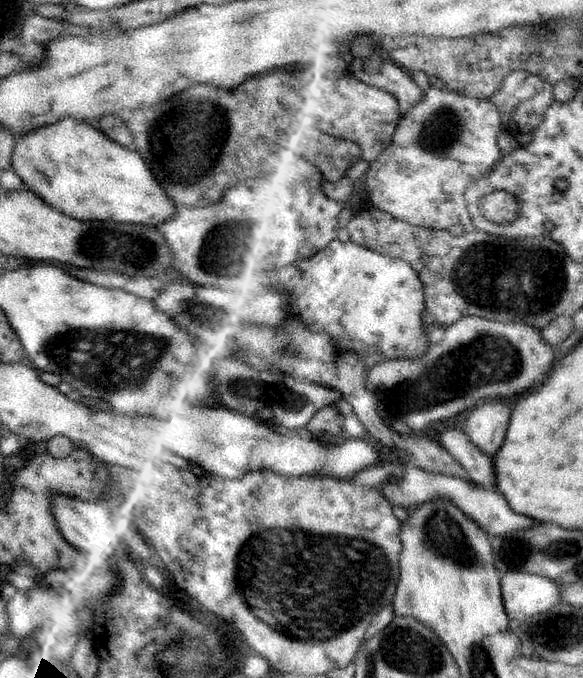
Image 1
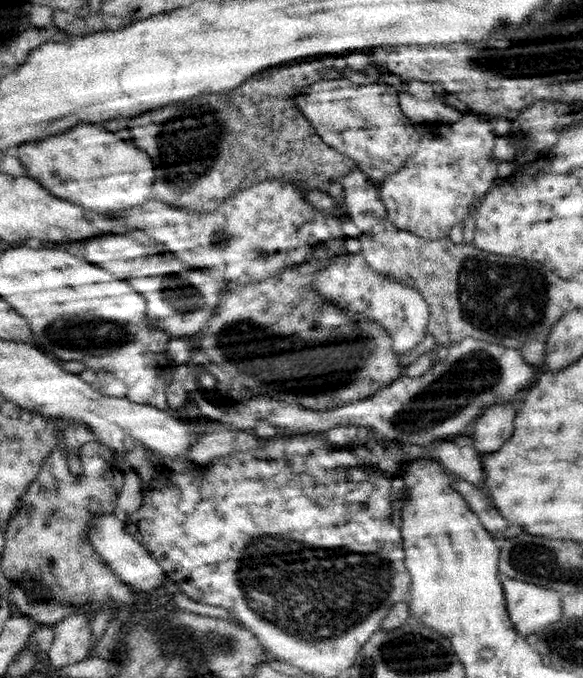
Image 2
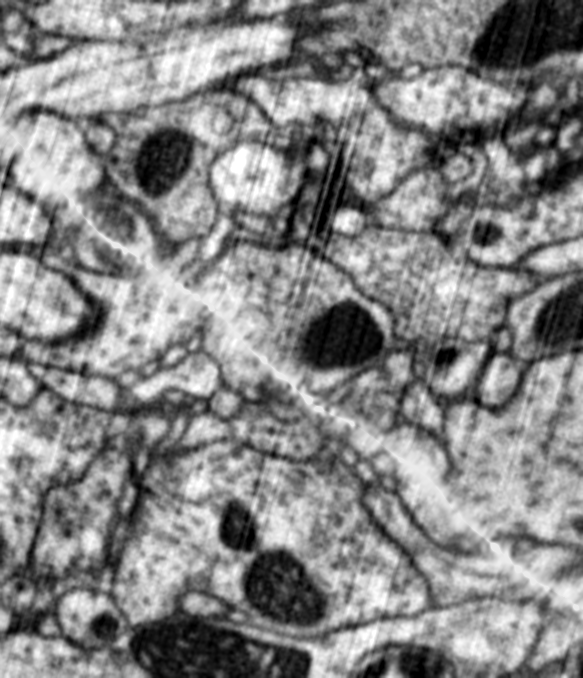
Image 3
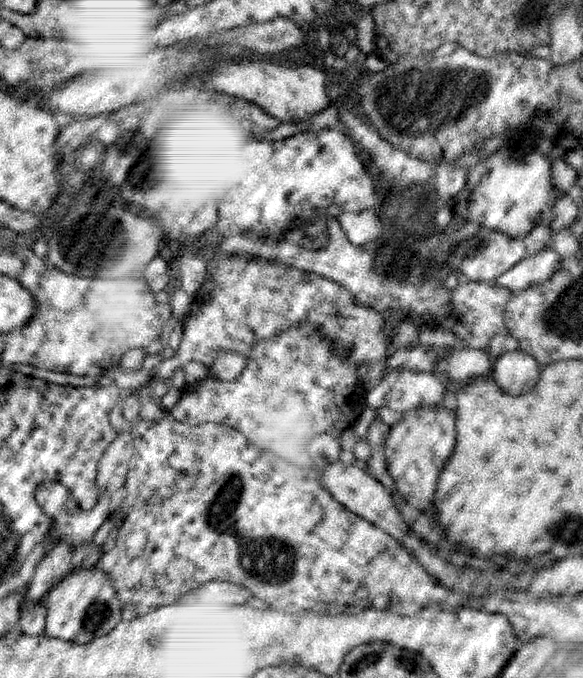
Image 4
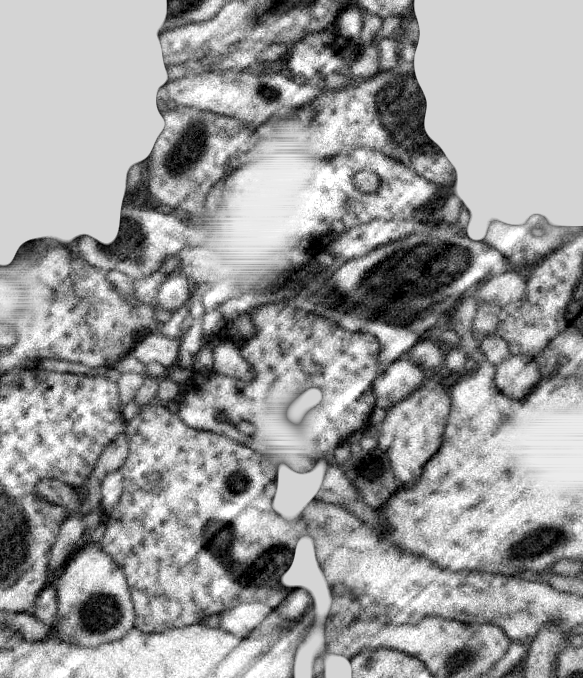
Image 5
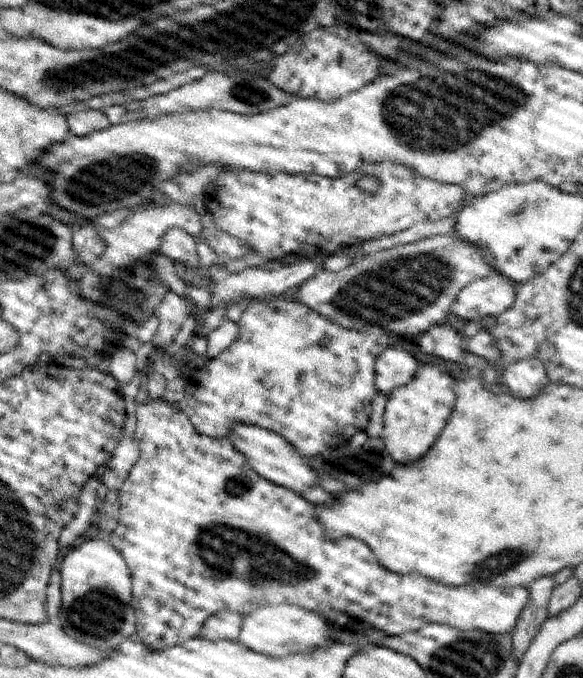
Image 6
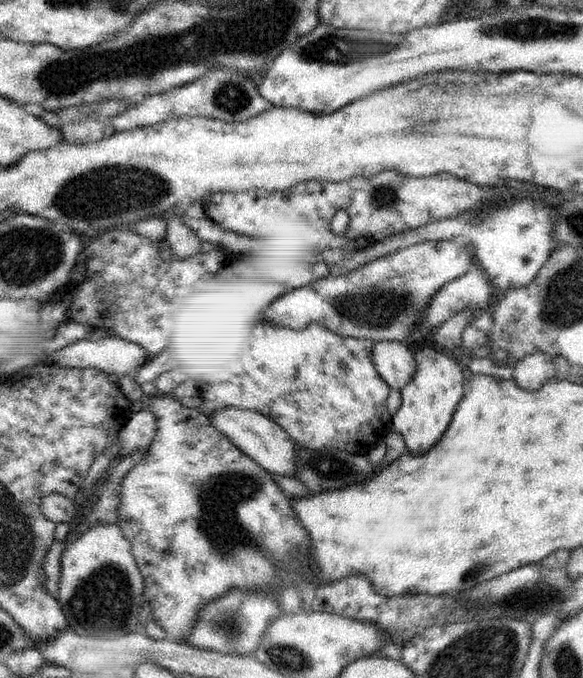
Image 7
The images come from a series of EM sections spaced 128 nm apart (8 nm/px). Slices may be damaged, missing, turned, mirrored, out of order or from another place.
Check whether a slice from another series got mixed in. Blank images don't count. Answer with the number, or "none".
none

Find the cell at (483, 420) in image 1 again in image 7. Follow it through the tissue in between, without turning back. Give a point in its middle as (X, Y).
(533, 372)

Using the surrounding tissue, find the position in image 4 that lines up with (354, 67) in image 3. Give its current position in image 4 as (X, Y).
(361, 66)

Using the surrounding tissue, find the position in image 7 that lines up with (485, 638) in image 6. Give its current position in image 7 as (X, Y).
(486, 628)

